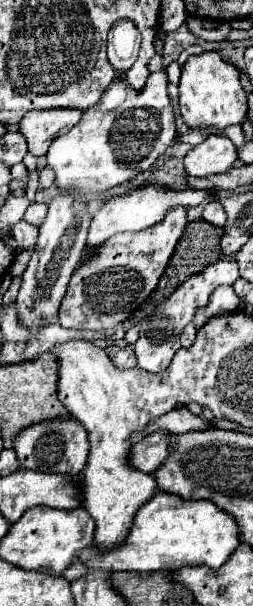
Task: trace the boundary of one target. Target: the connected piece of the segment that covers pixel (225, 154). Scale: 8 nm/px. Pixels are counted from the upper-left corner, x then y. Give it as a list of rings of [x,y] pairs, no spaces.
[[[207,137],[203,143],[191,147],[183,159],[185,171],[189,175],[205,177],[211,173],[223,173],[237,161],[235,145],[225,137]]]

